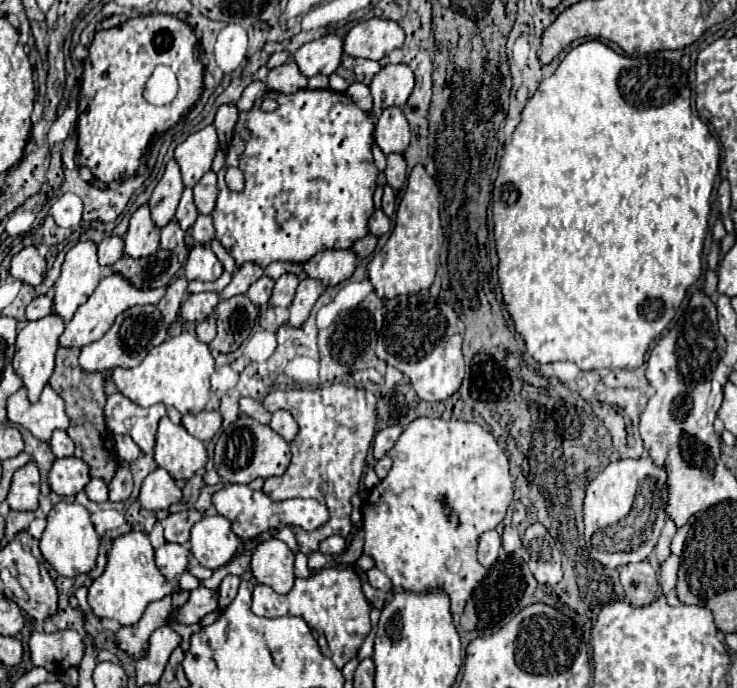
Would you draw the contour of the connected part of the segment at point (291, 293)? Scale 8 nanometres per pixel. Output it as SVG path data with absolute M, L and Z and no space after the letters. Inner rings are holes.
M293 273L281 275L281 277L275 281L273 295L271 295L271 301L269 301L269 303L271 303L273 307L289 307L289 305L293 303L297 285L299 285L297 275L293 275Z

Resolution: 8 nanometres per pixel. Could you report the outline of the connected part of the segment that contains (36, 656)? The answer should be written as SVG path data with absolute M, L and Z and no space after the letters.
M65 629L55 633L33 631L29 639L31 661L37 667L57 667L61 671L77 667L83 657L83 637L77 631Z

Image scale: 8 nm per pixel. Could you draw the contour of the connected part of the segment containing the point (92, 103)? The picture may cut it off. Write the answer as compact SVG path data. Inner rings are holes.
M165 13L139 15L95 33L89 55L83 61L77 119L79 163L89 167L93 177L111 183L135 175L149 141L171 129L195 105L203 89L203 65L197 65L195 49L197 37L193 29ZM183 47L193 47L193 55L179 55ZM157 65L169 65L179 81L177 97L163 107L151 107L143 97L147 75Z

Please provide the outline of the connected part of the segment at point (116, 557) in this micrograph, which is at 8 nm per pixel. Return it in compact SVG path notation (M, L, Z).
M129 531L113 539L111 549L107 551L105 571L101 577L97 577L91 583L87 601L99 619L107 617L107 619L117 619L121 625L133 625L141 619L145 607L151 601L157 601L169 593L173 593L173 583L169 583L159 573L147 533Z

